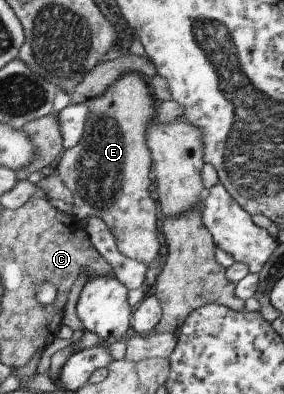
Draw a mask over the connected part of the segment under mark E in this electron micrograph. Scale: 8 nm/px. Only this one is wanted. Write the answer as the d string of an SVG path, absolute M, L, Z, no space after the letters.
M126 71L112 85L108 85L108 89L87 101L90 113L82 125L82 137L74 147L63 149L53 164L53 170L72 195L72 214L79 220L87 217L100 219L114 238L116 249L124 257L146 264L155 259L160 244L156 231L156 205L148 191L152 173L150 151L146 147L146 125L156 117L155 99L142 76L142 73L136 71Z

